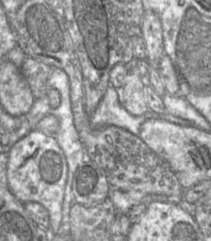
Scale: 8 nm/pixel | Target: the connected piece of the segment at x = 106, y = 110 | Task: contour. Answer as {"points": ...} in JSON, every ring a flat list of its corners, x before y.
{"points":[[112,86,107,88,96,110,90,115,90,123,94,128,114,125,137,136,139,136,141,125,149,119,165,120,181,126,193,126,189,121,167,112,156,113,148,110,140,116,132,115,124,108,116,88]]}

